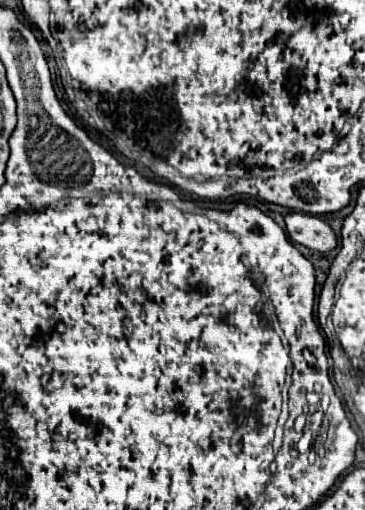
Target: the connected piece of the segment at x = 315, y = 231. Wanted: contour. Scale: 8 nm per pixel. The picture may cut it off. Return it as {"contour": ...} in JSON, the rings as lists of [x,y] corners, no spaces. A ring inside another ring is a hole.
{"contour":[[[292,212],[284,220],[288,226],[290,238],[296,244],[302,244],[302,246],[316,250],[316,252],[322,252],[322,254],[334,250],[338,244],[334,230],[324,220],[320,220],[318,216]]]}

